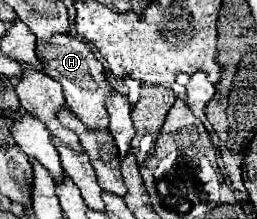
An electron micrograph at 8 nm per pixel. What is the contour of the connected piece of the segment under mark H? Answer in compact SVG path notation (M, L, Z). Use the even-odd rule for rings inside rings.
M61 33L61 35L53 35L53 39L47 39L47 41L37 39L35 47L37 47L37 57L43 63L43 71L49 77L53 77L55 81L61 83L67 107L89 129L107 127L109 125L109 115L107 115L107 109L105 109L105 99L111 95L113 87L107 83L103 65L93 55L89 45L71 37L71 35L67 35L67 33Z

